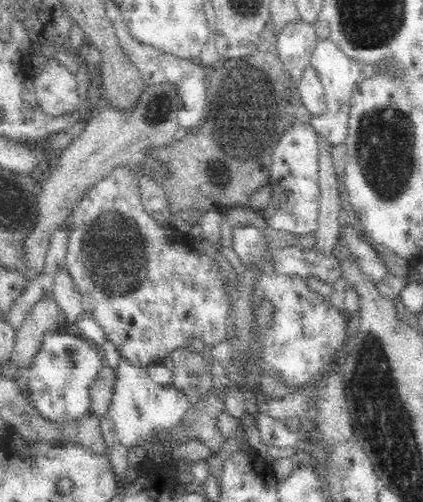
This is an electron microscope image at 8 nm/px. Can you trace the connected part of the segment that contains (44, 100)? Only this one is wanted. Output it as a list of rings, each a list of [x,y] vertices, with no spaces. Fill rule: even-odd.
[[[56,60],[37,79],[33,79],[36,103],[42,113],[51,117],[66,117],[76,112],[80,102],[76,79],[75,74]]]

